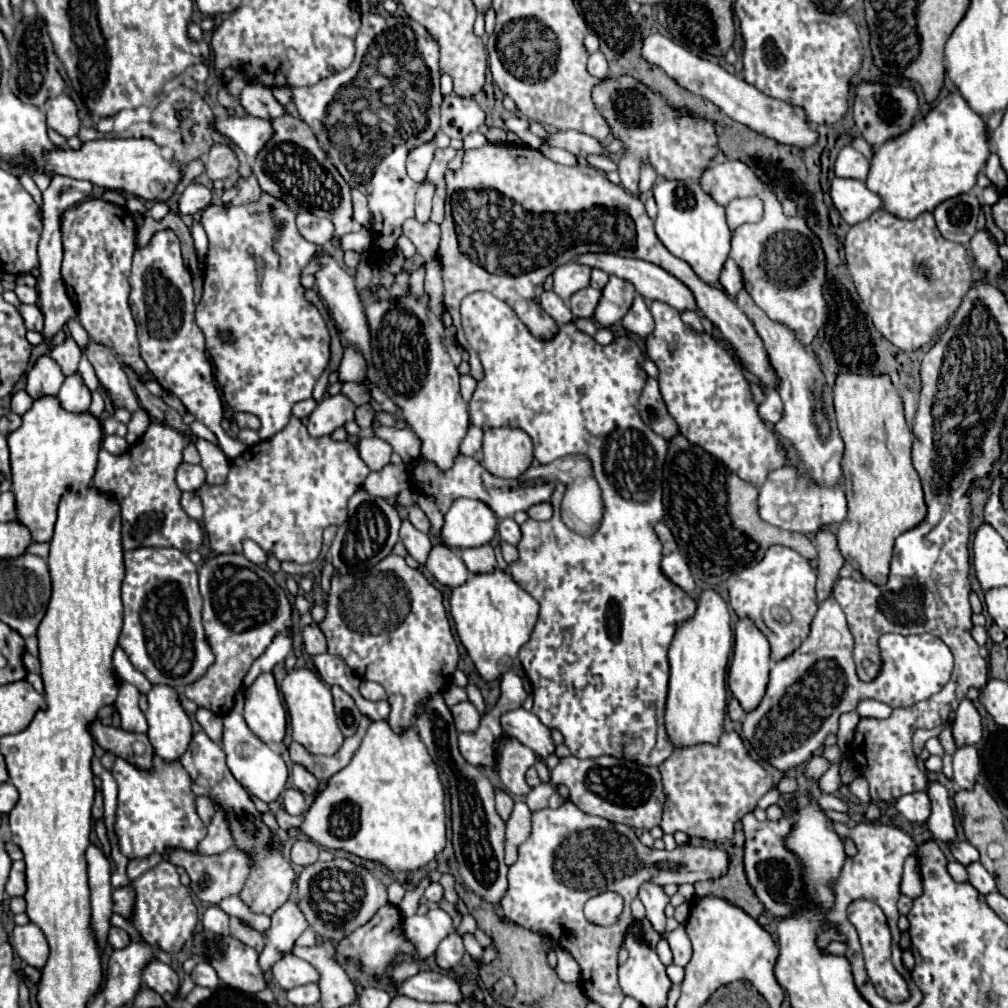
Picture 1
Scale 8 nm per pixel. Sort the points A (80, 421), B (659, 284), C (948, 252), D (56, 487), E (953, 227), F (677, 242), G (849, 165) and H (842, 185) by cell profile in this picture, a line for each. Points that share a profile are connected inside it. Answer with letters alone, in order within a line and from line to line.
A D
B
C
E
F
G
H

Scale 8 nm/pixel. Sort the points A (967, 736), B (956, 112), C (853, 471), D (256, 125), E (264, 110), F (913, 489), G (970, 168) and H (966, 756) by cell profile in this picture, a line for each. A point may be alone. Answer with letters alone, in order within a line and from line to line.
A
B G
C F
D
E
H

